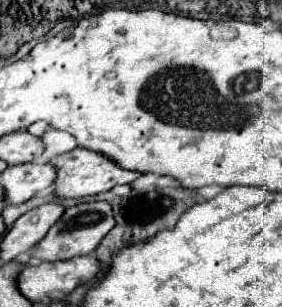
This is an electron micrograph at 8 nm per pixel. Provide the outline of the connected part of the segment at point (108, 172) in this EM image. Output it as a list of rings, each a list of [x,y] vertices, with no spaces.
[[[76,147],[74,151],[68,151],[68,153],[56,155],[48,163],[56,169],[54,193],[62,199],[80,199],[80,197],[98,195],[98,193],[110,191],[118,183],[130,183],[136,177],[140,177],[140,173],[126,171],[126,169],[118,167],[114,161],[106,159],[104,155],[98,155],[94,151],[86,151],[86,149],[80,149],[80,147]]]

